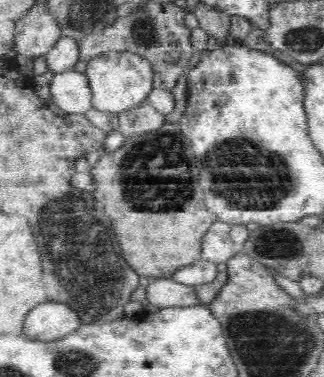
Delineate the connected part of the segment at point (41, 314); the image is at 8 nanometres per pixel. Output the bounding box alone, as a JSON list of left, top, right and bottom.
[22,302,80,344]

